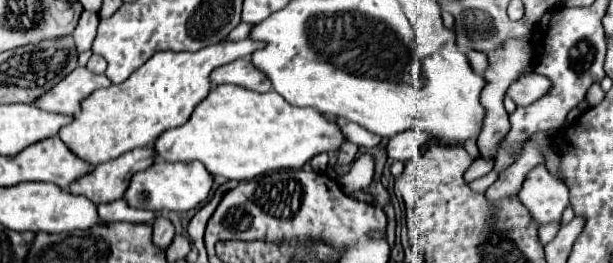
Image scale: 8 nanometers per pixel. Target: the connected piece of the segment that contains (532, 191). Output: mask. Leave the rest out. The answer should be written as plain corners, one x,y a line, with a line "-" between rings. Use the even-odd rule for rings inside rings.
541,165
527,175
523,189
519,191
519,201
529,209
537,225
557,223
569,205
569,189

